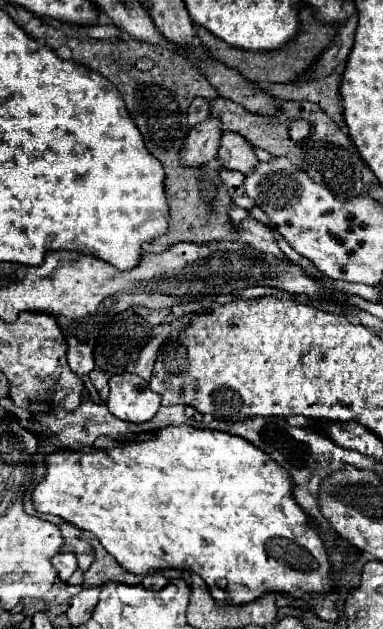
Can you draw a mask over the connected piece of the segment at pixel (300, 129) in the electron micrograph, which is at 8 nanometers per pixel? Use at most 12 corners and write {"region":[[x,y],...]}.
{"region":[[303,119],[291,121],[291,139],[299,143],[309,127]]}

